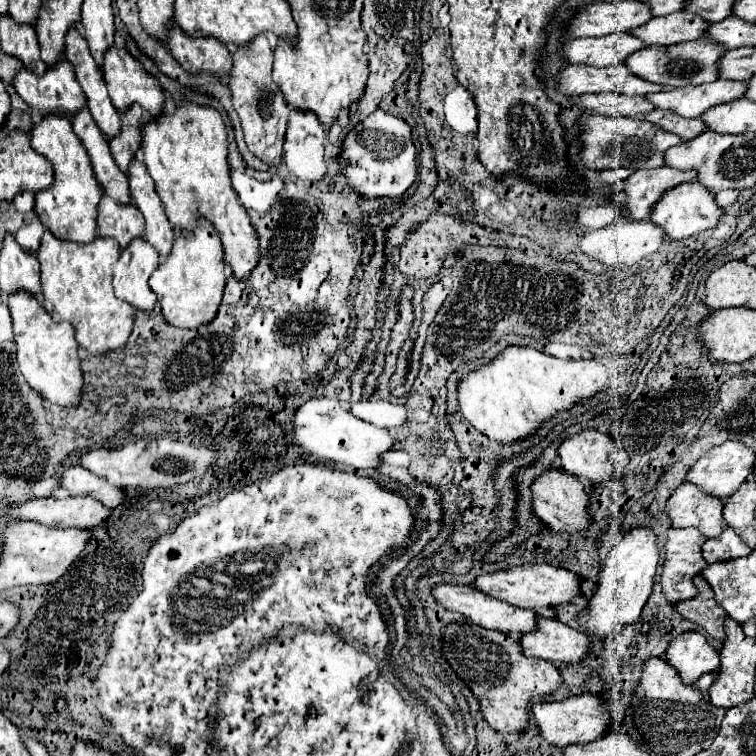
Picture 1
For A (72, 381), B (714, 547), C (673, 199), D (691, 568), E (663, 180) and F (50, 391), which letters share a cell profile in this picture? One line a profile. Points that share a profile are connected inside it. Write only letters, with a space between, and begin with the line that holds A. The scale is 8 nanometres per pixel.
A F
B
C
D
E

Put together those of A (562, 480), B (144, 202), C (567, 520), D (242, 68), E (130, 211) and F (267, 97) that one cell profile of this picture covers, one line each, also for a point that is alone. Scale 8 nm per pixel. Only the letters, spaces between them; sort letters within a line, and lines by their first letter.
A C
B
D F
E

